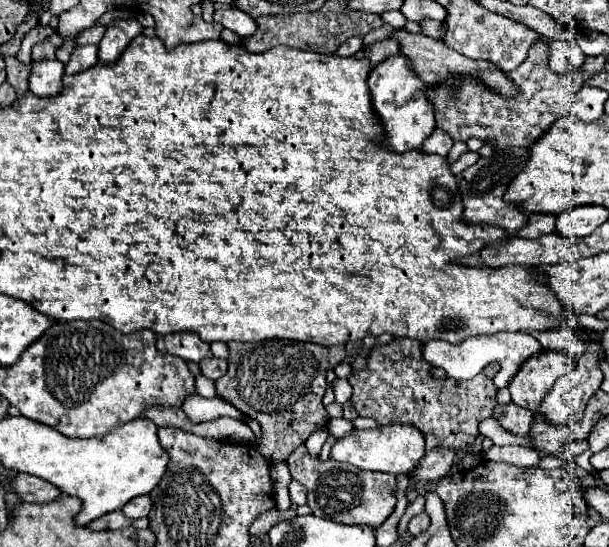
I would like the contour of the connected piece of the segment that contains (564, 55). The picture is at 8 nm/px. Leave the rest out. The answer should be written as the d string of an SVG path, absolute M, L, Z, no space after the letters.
M552 41L548 45L550 45L550 69L560 75L578 71L586 59L586 55L570 41Z

